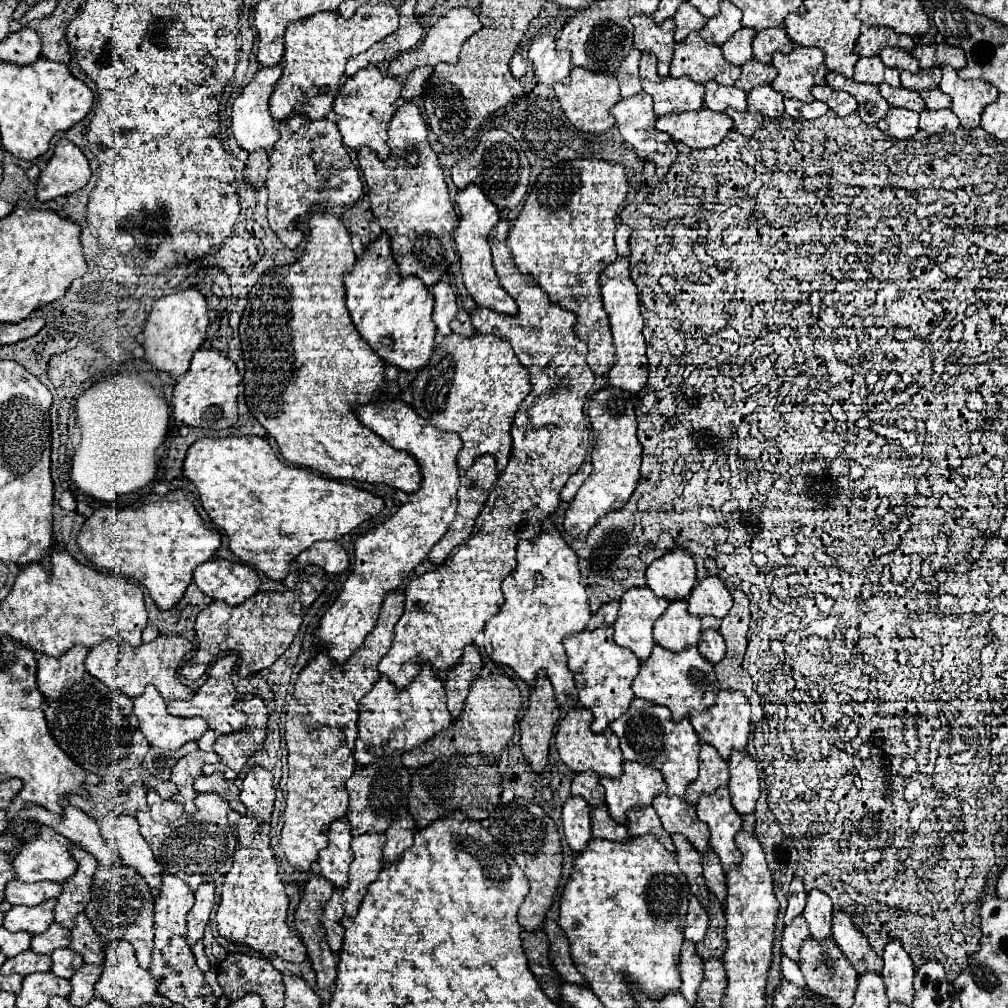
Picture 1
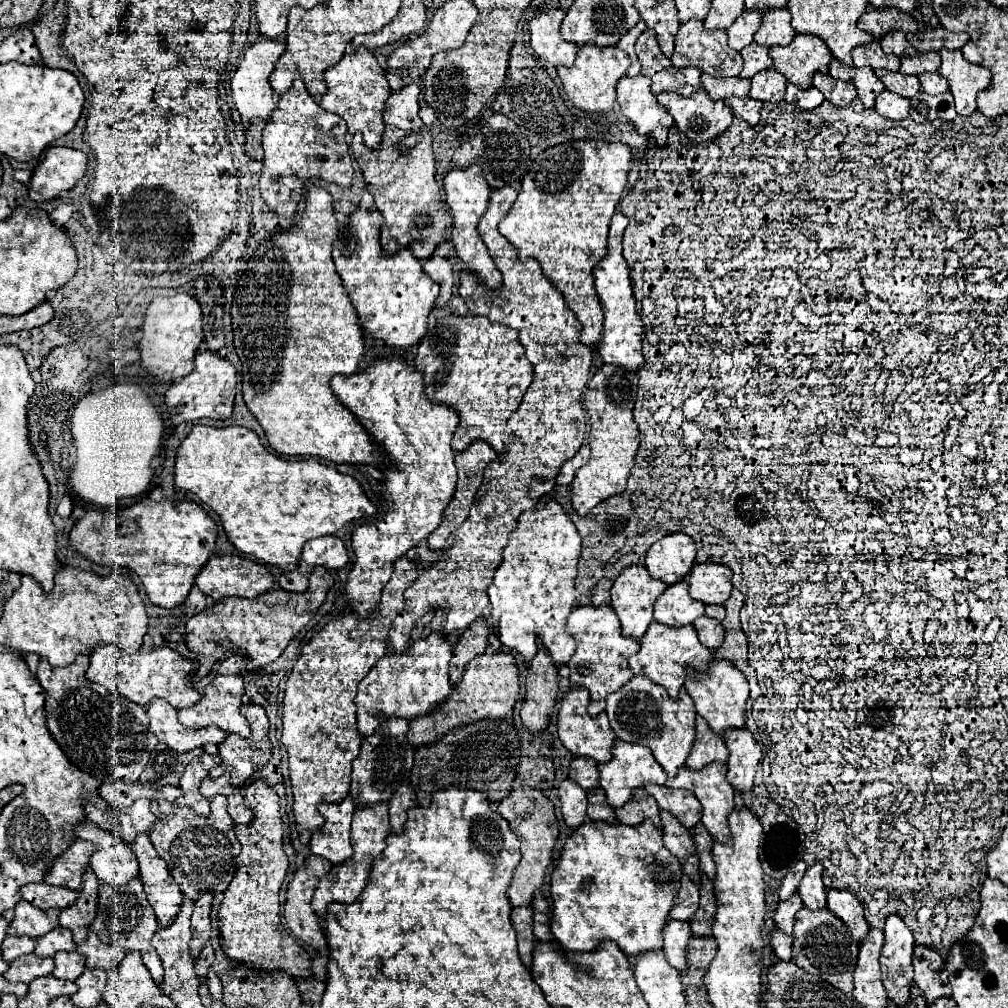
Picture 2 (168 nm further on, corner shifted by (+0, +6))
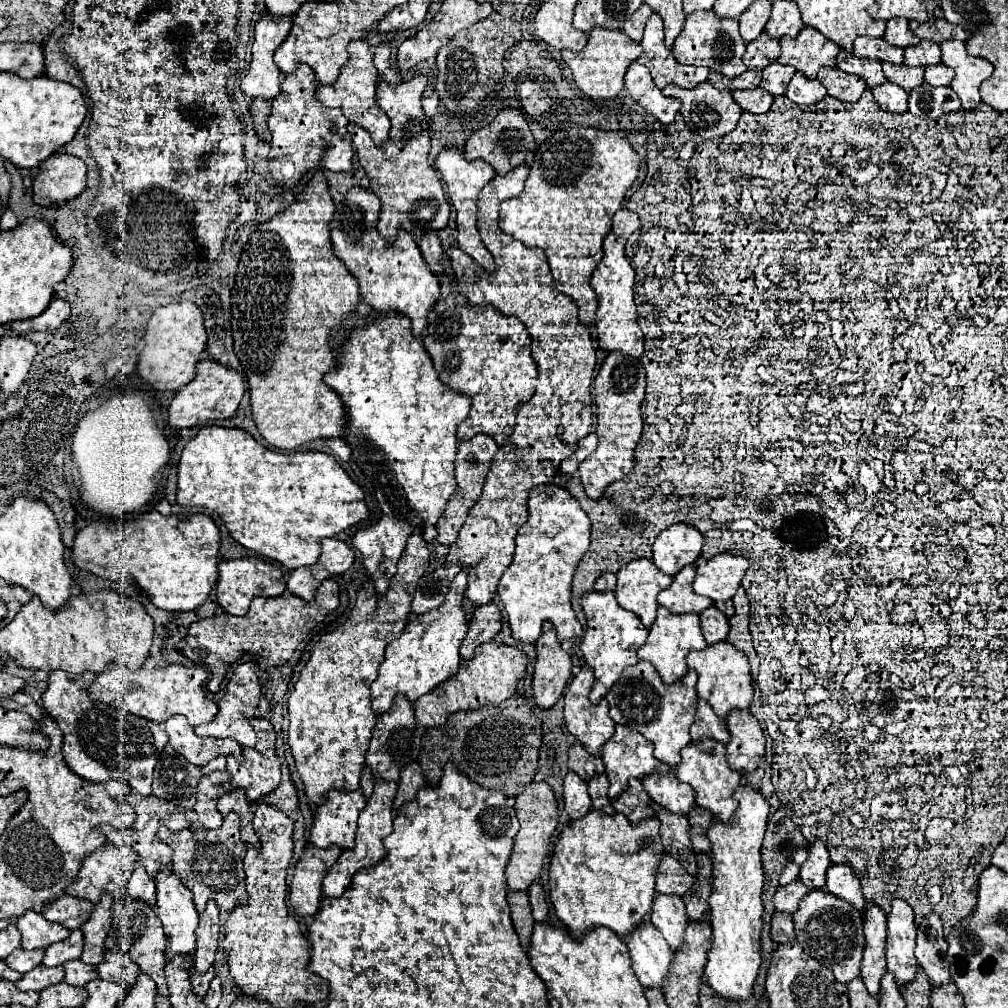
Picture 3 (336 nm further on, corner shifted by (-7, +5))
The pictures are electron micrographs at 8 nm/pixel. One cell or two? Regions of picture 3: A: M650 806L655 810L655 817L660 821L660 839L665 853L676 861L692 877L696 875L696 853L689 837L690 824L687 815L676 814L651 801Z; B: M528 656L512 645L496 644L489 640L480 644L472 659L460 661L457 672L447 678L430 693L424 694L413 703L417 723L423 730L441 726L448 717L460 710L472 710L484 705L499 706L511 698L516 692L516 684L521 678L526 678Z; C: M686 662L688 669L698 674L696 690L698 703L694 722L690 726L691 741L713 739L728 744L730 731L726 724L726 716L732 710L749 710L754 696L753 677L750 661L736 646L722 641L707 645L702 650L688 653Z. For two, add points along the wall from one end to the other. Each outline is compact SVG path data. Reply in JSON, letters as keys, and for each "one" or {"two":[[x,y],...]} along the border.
{"A":"one","B":"one","C":{"two":[[699,698],[701,697],[724,719]]}}

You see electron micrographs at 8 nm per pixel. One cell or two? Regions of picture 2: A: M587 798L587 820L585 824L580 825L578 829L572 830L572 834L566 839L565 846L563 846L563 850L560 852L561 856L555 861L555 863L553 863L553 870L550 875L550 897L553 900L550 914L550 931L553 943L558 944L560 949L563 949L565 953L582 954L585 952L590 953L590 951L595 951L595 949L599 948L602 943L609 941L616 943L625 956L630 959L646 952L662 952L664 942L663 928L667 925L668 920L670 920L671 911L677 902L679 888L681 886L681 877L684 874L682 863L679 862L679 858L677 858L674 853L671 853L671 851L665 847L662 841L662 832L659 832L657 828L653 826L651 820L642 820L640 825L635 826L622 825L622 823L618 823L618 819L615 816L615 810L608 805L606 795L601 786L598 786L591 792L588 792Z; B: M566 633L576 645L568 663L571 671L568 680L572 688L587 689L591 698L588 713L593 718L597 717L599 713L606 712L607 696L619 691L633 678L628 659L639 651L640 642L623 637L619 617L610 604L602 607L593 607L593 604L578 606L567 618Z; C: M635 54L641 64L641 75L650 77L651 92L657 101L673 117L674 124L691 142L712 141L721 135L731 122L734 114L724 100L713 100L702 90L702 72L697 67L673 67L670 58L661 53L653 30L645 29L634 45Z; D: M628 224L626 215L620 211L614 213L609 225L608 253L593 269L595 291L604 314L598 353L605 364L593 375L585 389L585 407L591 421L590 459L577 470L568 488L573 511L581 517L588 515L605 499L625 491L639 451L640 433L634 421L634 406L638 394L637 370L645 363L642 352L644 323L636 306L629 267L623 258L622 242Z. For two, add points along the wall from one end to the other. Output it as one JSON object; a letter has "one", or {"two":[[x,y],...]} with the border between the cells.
{"A":{"two":[[587,820],[602,820],[611,824],[618,824]]},"B":"one","C":{"two":[[701,90],[699,89],[690,96],[683,96],[674,91],[661,92],[656,96]]},"D":{"two":[[605,364],[622,366],[636,372]]}}

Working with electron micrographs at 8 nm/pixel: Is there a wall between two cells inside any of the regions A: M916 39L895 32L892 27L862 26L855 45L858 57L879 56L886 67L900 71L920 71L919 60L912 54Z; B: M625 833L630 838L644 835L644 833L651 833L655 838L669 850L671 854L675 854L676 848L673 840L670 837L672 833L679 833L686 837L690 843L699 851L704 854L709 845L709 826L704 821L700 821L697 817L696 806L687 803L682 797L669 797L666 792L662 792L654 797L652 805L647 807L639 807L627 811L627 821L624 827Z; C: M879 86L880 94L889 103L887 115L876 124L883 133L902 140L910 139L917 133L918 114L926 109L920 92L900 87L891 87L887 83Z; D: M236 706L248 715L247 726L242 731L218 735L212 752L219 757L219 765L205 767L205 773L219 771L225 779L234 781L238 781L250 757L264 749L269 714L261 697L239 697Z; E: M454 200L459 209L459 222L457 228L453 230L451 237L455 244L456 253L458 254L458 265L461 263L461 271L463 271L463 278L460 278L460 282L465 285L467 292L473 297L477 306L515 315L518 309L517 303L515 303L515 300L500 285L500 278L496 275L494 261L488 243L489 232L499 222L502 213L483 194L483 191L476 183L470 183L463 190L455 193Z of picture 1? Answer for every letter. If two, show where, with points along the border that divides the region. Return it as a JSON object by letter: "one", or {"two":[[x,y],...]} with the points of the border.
{"A":{"two":[[911,52],[905,48],[887,46],[878,55]]},"B":{"two":[[652,805],[662,828],[669,834]]},"C":{"two":[[890,106],[909,108],[917,114]]},"D":"one","E":"one"}

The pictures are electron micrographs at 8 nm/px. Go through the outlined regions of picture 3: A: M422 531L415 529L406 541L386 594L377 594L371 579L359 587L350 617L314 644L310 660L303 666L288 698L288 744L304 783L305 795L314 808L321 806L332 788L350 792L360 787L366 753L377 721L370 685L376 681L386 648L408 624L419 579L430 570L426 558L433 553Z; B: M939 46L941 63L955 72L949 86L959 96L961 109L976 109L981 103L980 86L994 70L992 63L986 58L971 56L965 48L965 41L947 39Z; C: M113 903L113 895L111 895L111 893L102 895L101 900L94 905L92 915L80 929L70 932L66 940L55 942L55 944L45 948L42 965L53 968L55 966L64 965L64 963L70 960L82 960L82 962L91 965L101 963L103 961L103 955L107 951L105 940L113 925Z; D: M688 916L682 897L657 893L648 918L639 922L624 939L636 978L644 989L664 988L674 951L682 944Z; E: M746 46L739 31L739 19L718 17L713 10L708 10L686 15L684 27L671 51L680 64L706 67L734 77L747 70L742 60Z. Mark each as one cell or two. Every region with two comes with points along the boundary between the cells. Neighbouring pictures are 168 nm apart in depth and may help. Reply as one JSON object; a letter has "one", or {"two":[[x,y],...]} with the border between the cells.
{"A":"one","B":"one","C":{"two":[[80,929],[83,935],[83,946],[79,959]]},"D":{"two":[[648,918],[661,935],[673,951]]},"E":"one"}

